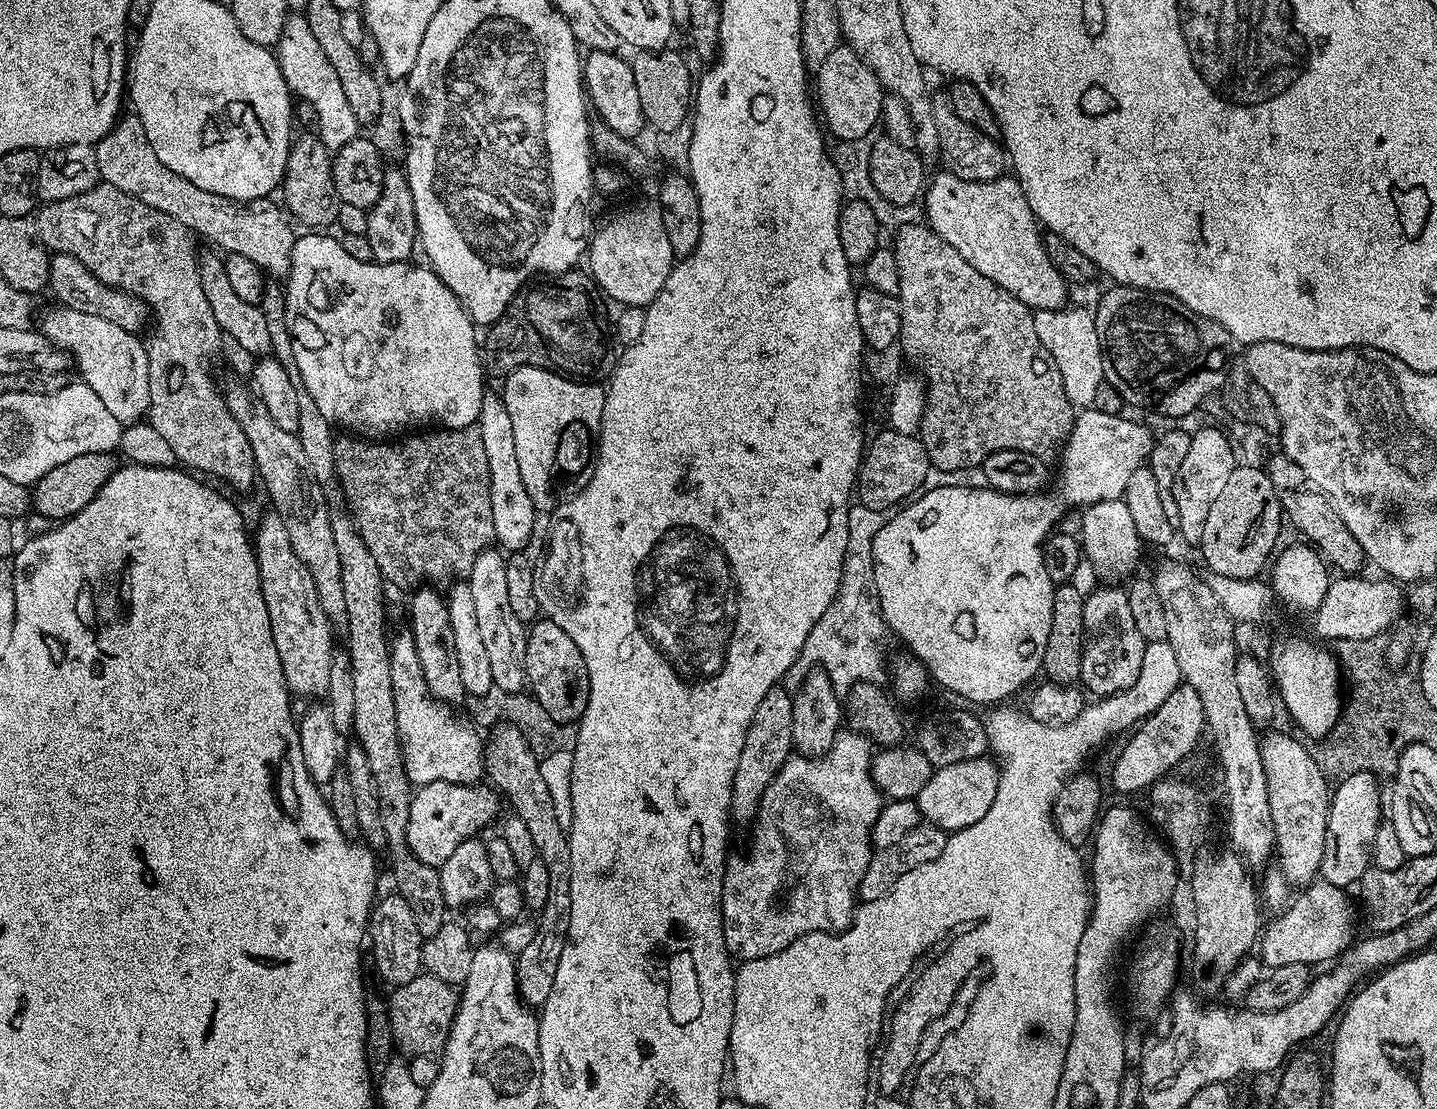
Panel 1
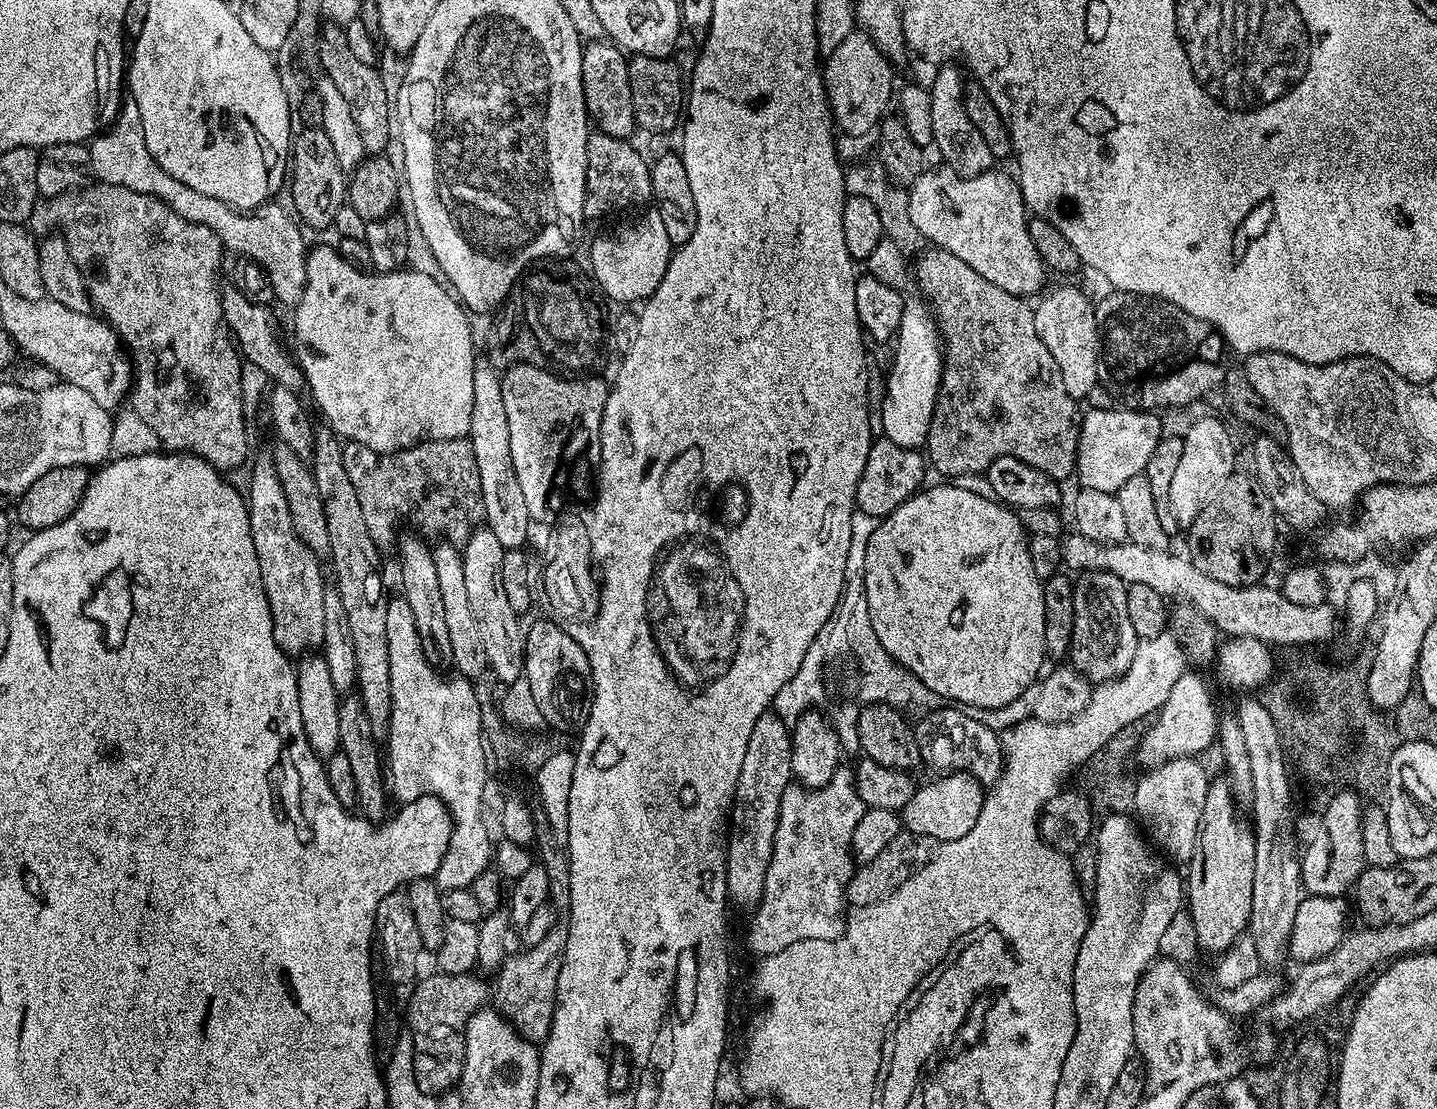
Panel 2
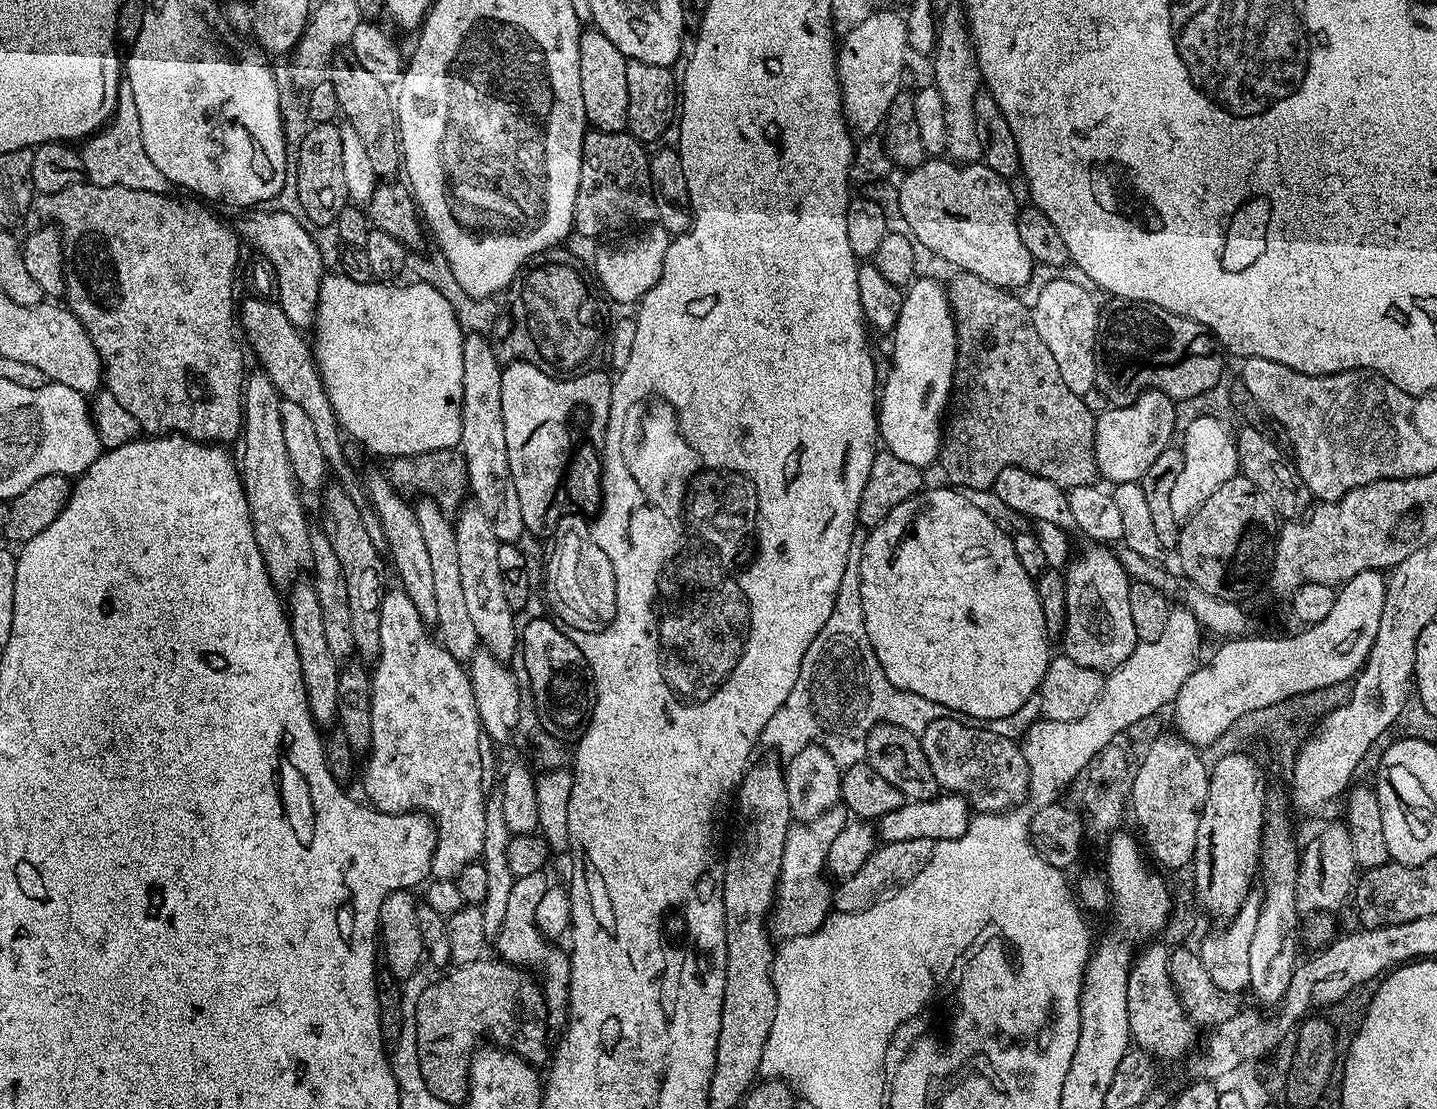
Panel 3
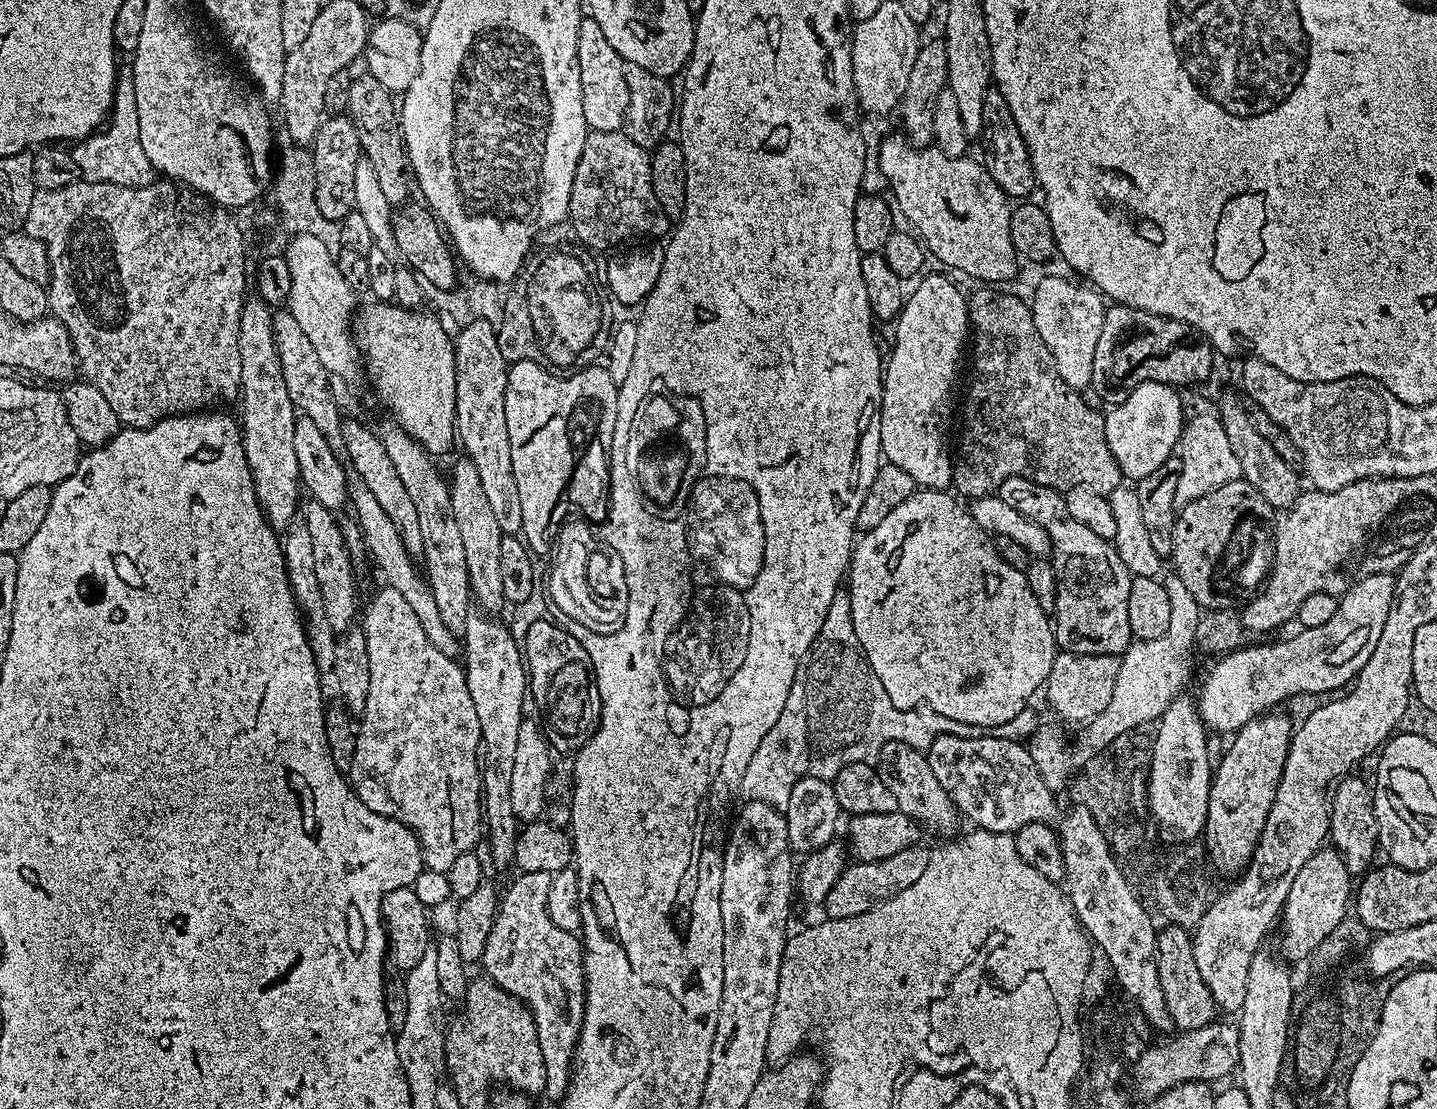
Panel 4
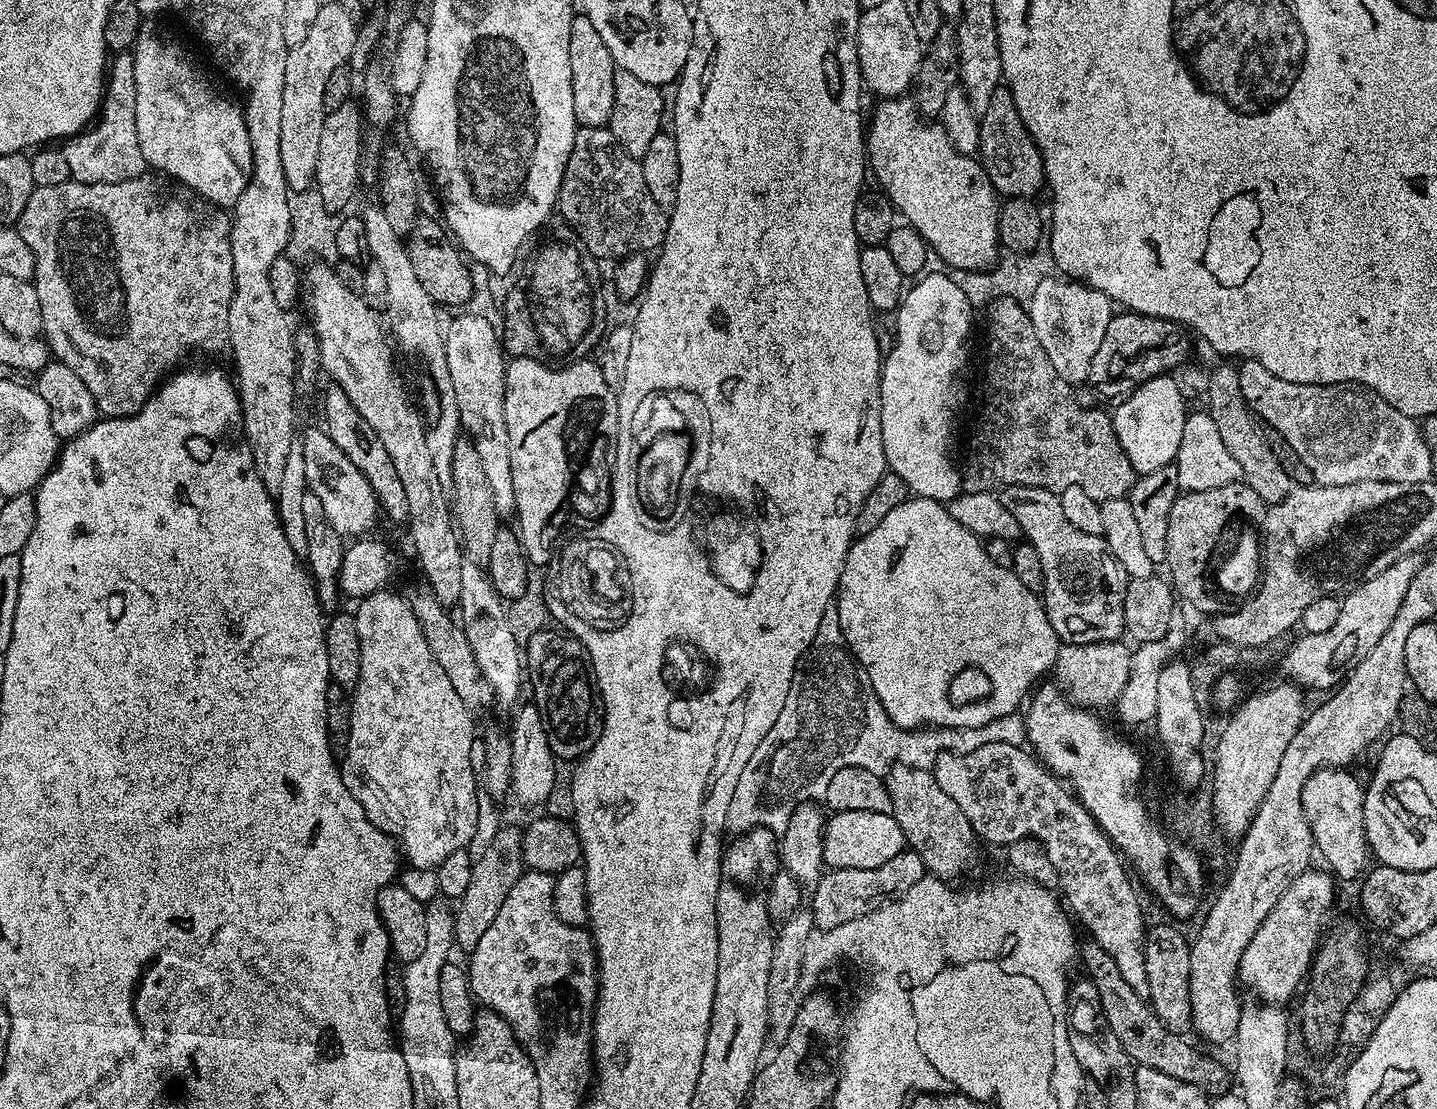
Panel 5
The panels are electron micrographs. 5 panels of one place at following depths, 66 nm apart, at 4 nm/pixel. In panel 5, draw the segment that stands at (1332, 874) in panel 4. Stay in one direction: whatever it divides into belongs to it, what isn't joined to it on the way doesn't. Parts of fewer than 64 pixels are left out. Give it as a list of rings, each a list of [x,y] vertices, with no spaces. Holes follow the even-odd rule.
[[[1307,870],[1296,877],[1296,884],[1290,884],[1288,894],[1282,894],[1266,920],[1262,922],[1250,939],[1242,954],[1239,983],[1245,984],[1268,1002],[1288,1002],[1288,992],[1308,963],[1309,952],[1316,941],[1318,925],[1324,919],[1325,908],[1331,900],[1331,885],[1322,870]]]

